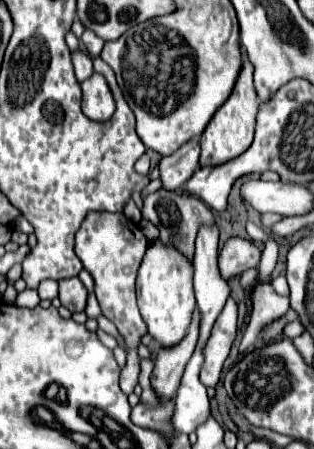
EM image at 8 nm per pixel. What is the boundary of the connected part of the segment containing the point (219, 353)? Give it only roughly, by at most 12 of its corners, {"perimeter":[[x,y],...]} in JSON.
{"perimeter":[[229,297],[205,347],[201,383],[215,387],[238,330]]}

